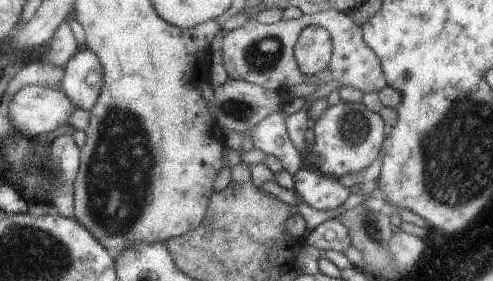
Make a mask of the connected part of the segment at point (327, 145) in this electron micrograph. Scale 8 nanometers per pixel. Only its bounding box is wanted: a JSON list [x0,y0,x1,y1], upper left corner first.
[302,100,387,178]

